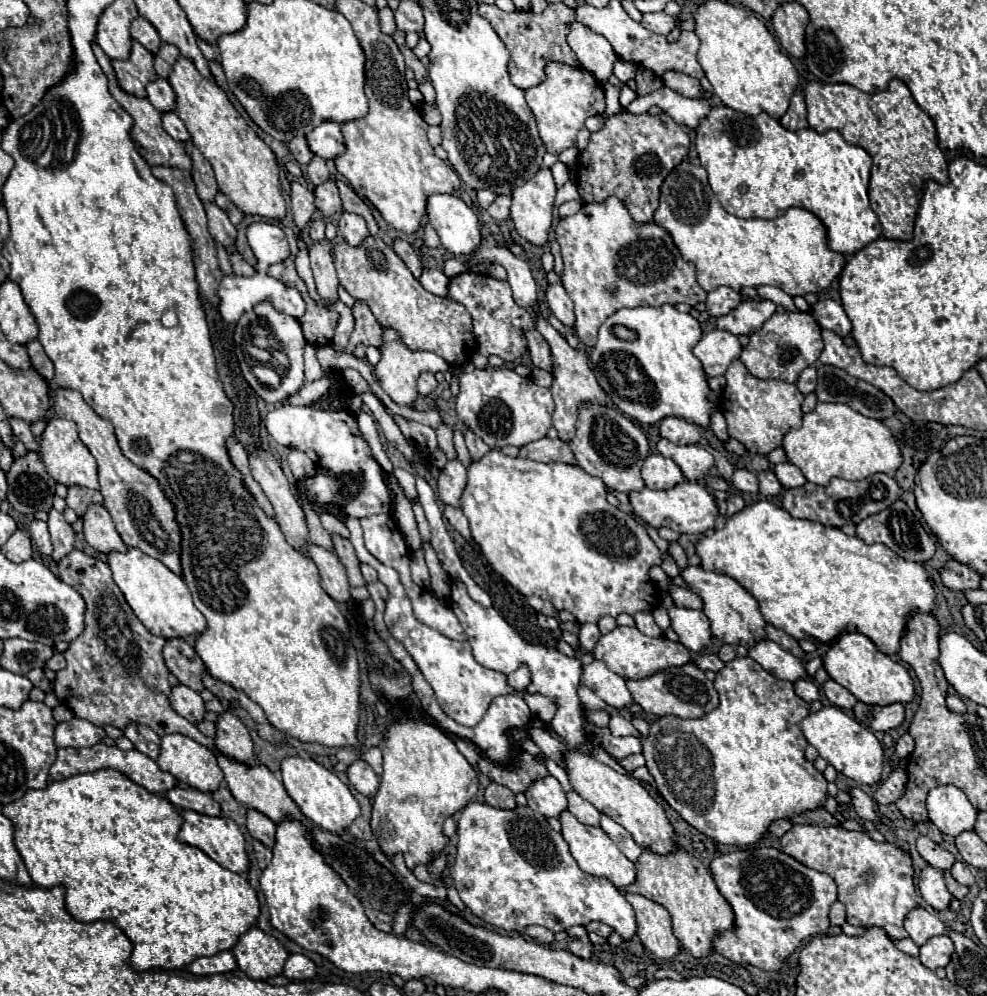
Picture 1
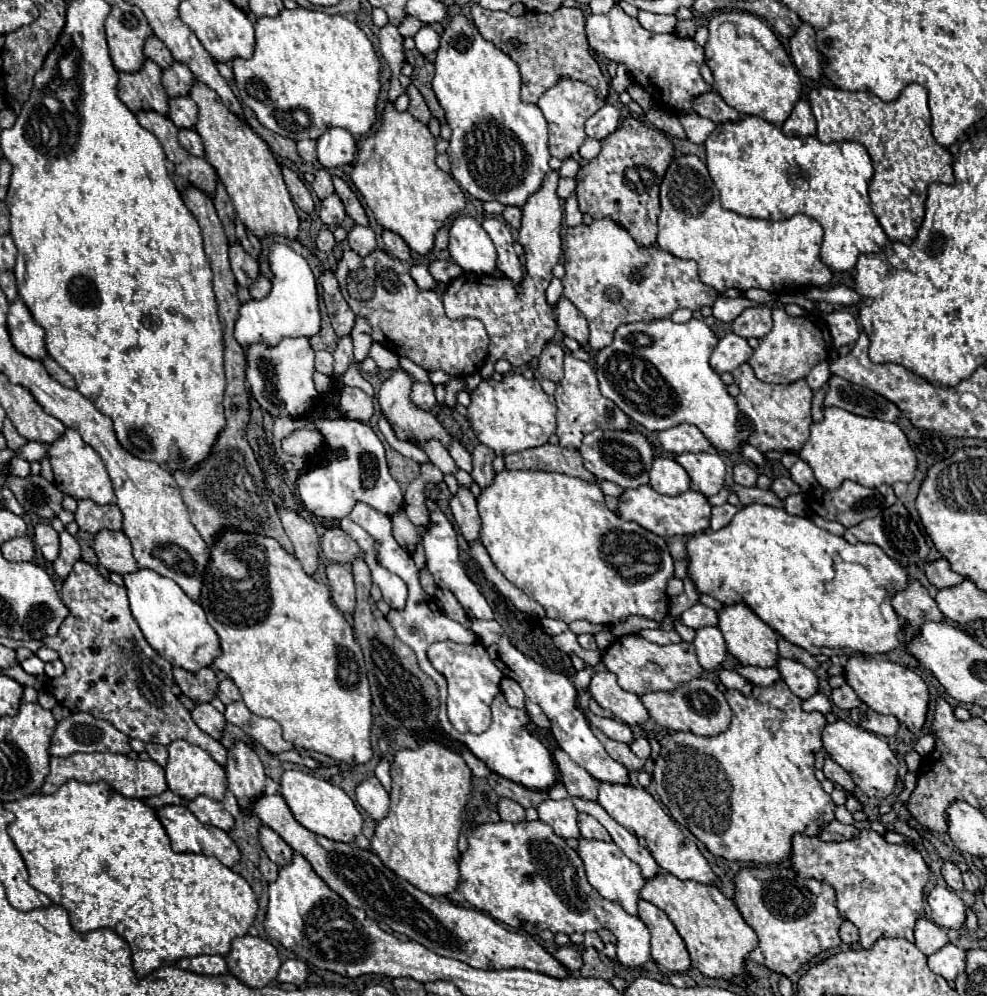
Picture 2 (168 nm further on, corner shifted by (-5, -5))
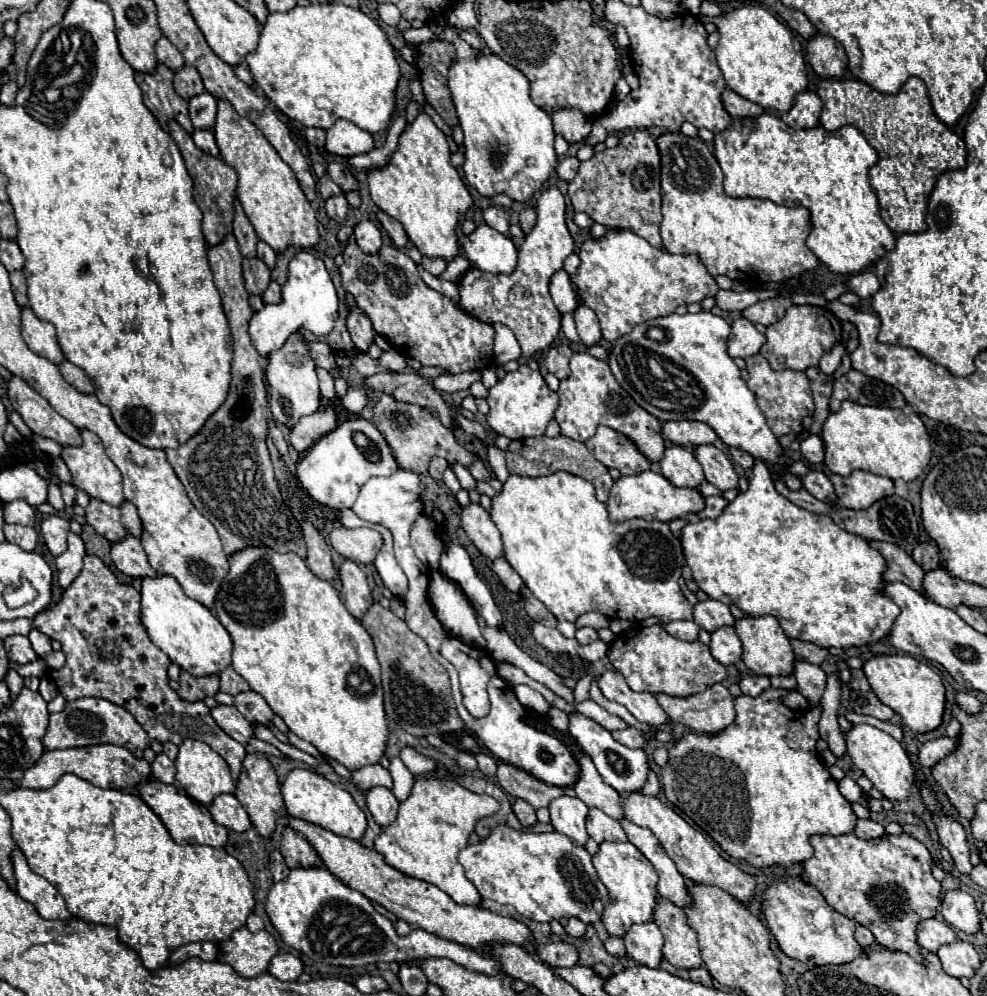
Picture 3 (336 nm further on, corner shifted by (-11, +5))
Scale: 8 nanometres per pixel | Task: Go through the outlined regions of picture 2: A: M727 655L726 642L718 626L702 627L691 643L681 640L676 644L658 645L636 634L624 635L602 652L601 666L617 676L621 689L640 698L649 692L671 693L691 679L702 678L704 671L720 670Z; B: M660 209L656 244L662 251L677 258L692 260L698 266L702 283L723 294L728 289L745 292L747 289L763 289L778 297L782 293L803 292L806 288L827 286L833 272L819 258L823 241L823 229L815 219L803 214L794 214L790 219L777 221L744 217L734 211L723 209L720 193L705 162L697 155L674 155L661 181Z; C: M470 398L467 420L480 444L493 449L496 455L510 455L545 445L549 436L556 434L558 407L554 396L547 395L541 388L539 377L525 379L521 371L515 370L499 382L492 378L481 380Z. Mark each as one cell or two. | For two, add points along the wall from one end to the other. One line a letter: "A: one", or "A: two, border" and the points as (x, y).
A: two, border (692, 642), (698, 662), (705, 670)
B: one
C: one

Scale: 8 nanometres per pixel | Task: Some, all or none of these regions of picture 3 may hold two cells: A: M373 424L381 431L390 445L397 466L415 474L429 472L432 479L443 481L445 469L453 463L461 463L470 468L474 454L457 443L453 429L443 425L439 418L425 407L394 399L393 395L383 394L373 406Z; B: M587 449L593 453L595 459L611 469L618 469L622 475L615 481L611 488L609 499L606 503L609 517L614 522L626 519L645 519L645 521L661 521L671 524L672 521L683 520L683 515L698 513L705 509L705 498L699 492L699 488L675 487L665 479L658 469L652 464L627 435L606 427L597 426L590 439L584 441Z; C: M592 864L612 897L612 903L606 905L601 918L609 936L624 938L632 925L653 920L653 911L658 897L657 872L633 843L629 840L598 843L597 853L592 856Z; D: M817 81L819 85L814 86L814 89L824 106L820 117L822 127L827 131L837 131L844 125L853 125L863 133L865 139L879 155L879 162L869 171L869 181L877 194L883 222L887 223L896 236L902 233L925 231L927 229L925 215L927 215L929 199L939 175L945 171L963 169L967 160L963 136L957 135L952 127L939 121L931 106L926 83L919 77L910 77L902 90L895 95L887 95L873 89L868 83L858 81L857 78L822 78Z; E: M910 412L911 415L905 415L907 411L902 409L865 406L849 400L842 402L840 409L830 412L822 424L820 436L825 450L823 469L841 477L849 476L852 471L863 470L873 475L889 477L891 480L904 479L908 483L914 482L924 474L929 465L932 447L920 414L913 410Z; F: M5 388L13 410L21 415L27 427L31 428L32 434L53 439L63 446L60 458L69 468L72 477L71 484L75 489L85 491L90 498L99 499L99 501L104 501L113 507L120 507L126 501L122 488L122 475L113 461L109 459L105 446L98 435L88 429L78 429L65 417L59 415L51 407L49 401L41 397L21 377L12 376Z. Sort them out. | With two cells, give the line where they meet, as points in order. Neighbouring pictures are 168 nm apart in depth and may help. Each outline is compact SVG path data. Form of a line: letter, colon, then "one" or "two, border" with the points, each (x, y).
A: two, border (449, 464), (441, 456), (434, 456), (429, 462), (428, 471)
B: two, border (654, 468), (648, 468), (637, 474), (622, 476)
C: one
D: one
E: one
F: two, border (80, 429), (80, 443), (63, 447)

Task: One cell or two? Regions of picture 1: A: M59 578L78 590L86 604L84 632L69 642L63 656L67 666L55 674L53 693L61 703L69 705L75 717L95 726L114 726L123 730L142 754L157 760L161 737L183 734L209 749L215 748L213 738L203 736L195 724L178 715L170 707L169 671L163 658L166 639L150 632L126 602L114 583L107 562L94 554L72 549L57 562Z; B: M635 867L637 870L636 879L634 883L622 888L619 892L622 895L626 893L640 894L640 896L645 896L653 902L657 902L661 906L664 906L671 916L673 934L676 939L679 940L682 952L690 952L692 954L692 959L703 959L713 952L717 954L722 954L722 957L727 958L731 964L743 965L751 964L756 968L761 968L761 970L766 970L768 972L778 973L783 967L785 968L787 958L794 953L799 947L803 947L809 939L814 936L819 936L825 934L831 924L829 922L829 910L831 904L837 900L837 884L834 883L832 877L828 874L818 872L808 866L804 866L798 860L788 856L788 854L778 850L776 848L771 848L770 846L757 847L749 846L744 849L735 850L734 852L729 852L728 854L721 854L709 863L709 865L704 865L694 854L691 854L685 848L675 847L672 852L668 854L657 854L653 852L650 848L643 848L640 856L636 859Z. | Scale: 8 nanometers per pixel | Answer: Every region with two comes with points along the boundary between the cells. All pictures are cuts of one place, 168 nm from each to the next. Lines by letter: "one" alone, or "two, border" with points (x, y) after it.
A: two, border (122, 729), (130, 721), (136, 721), (147, 725), (160, 737)
B: two, border (708, 866), (717, 890), (733, 911), (731, 928), (719, 932), (711, 940), (713, 951)

